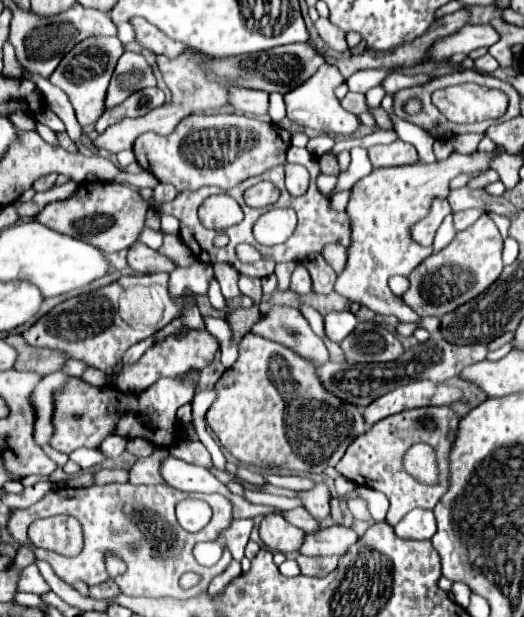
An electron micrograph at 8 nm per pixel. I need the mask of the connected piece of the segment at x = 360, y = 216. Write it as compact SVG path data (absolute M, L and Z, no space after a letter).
M497 147L493 153L471 153L471 155L461 155L461 153L451 153L447 159L437 161L433 165L403 165L403 167L385 167L385 169L373 169L367 177L363 177L361 181L357 181L351 189L351 199L347 205L347 213L351 217L353 223L353 243L349 247L349 259L347 259L347 267L345 271L337 277L335 281L335 291L351 301L357 301L369 309L373 309L375 313L381 315L395 315L399 321L419 321L419 315L415 311L411 311L397 295L391 293L391 289L387 287L389 277L393 275L403 275L407 277L421 261L425 261L433 251L431 247L421 247L417 245L411 235L409 235L409 227L423 219L429 211L431 199L433 197L447 197L449 195L449 181L461 173L465 175L473 175L473 173L481 173L487 171L491 161L497 155L503 155L505 149Z

